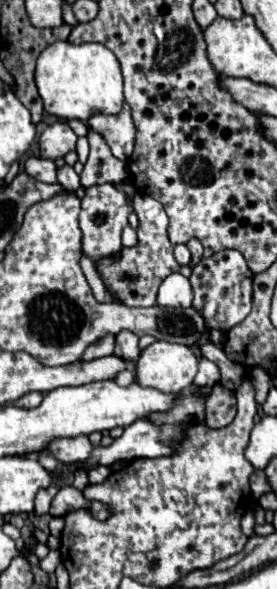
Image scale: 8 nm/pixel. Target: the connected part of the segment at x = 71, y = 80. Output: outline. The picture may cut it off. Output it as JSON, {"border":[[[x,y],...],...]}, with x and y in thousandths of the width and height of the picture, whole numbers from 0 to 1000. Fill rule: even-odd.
{"border":[[[181,75],[137,98],[130,146],[159,173],[159,187],[224,204],[282,200],[318,207],[339,194],[426,194],[448,173],[433,109],[375,75]]]}

